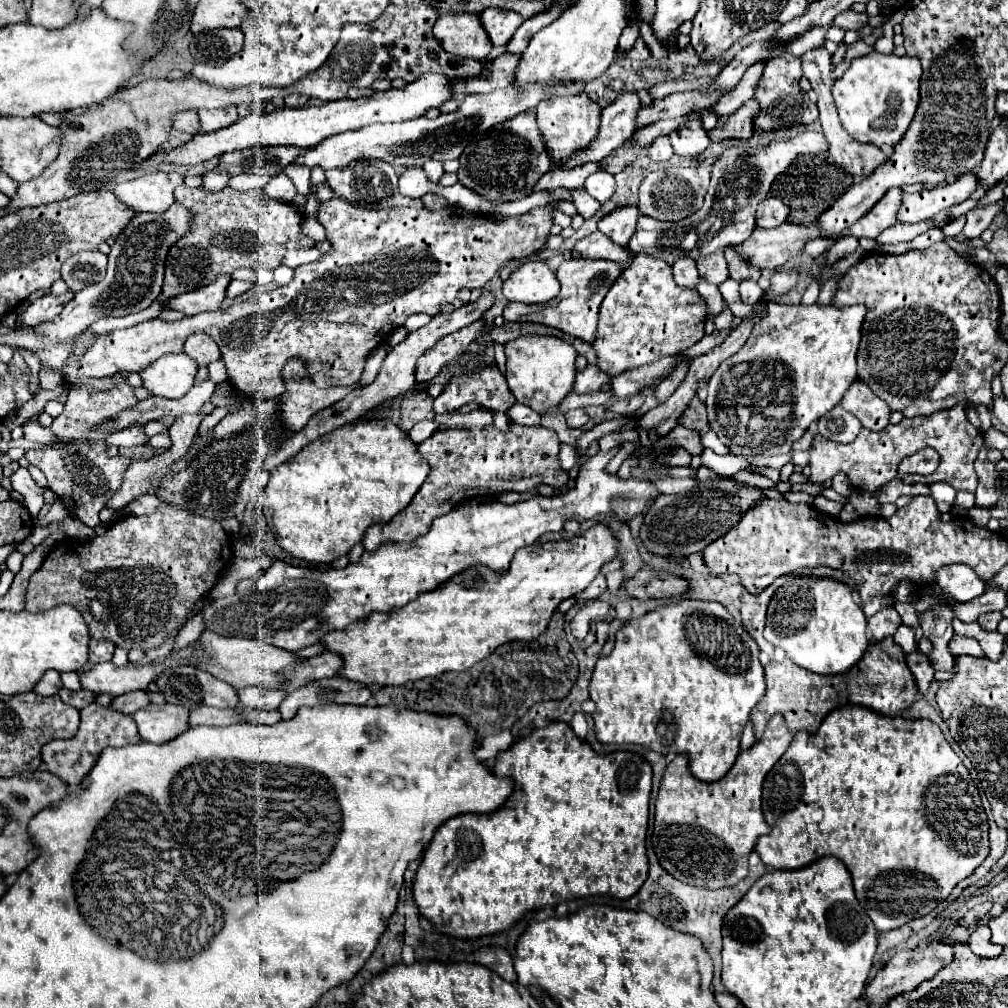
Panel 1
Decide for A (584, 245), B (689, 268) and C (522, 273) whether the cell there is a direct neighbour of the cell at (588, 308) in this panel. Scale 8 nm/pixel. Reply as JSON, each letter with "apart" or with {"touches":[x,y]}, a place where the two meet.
{"A":{"touches":[598,259]},"B":"apart","C":{"touches":[556,294]}}

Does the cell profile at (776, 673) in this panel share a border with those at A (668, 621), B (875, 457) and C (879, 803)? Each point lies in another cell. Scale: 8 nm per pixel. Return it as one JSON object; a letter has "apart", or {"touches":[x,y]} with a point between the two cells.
{"A":{"touches":[762,696]},"B":"apart","C":{"touches":[843,707]}}

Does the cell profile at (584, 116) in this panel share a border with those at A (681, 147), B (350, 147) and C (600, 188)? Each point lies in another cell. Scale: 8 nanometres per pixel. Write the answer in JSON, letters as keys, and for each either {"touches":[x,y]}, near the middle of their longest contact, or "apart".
{"A":"apart","B":{"touches":[556,95]},"C":"apart"}

